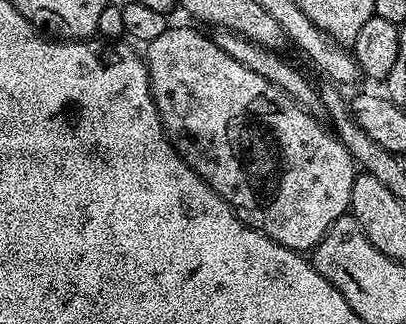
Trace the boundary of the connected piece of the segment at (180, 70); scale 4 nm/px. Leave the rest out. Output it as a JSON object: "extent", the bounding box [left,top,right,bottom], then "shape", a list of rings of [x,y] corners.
{"extent":[146,27,357,251],"shape":[[[171,27],[161,39],[153,39],[146,49],[152,92],[163,114],[163,124],[180,142],[187,144],[185,153],[191,168],[235,207],[249,204],[255,193],[261,192],[267,181],[271,181],[269,236],[296,251],[308,251],[321,244],[323,236],[346,215],[355,200],[357,164],[338,136],[314,113],[307,112],[285,95],[283,89],[269,83],[269,79],[261,79],[261,75],[221,51],[208,34],[206,37],[195,29]]]}

